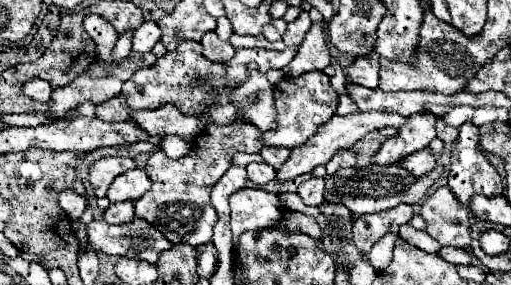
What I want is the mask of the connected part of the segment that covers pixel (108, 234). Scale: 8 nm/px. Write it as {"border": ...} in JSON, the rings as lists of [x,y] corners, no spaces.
{"border":[[[135,218],[129,224],[107,224],[91,222],[87,226],[89,244],[103,254],[115,254],[125,258],[137,258],[145,260],[149,264],[155,264],[159,254],[171,246],[171,242],[149,222]]]}

